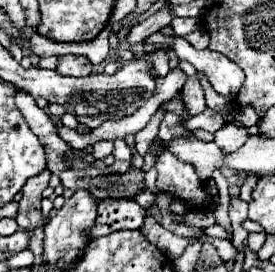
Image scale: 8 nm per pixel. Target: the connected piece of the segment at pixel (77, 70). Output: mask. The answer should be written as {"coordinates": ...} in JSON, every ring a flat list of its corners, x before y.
{"coordinates":[[64,55,64,57,60,57,56,71,62,73,62,75,84,77,84,75,92,73,92,63,84,55]]}

